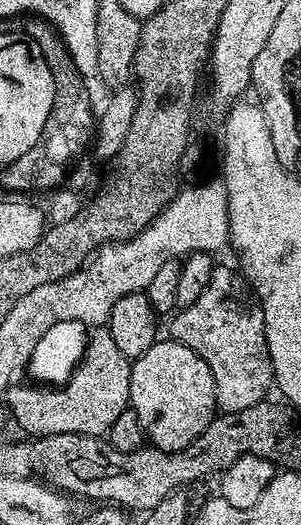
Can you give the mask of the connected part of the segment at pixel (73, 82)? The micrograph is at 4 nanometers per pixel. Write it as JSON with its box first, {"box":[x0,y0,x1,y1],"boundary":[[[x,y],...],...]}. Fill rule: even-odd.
{"box":[24,16,96,158],"boundary":[[[34,16],[31,22],[24,26],[25,33],[40,44],[40,52],[44,52],[44,60],[48,60],[48,69],[52,72],[54,81],[54,99],[52,112],[48,116],[50,130],[70,130],[70,134],[43,134],[46,142],[50,142],[50,154],[58,154],[58,158],[70,158],[70,150],[78,150],[78,146],[70,146],[70,142],[78,142],[78,134],[86,130],[86,122],[96,122],[94,109],[86,95],[86,79],[76,68],[64,40],[49,22]],[[82,126],[82,130],[78,130]]]}

